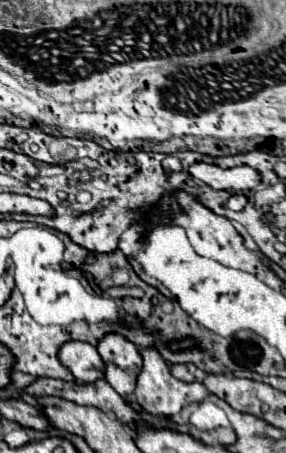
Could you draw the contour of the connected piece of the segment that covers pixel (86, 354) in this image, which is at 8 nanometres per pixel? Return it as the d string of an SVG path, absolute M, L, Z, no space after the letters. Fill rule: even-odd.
M69 340L61 344L57 358L69 372L75 376L77 382L95 382L99 378L105 378L103 370L105 364L97 352L95 346L89 342L79 342L79 340Z

